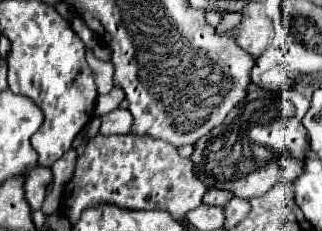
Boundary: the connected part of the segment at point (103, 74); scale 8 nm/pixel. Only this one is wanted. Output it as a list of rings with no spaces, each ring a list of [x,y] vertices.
[[[86,50],[85,57],[94,73],[98,94],[109,93],[114,85],[112,63],[98,60],[91,50]]]

